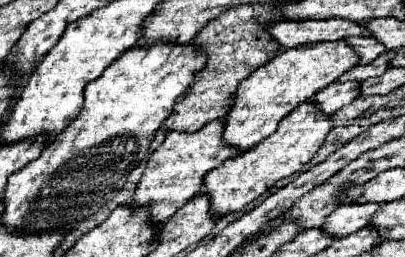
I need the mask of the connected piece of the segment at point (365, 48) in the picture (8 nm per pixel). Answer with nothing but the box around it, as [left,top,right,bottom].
[343,37,385,65]

